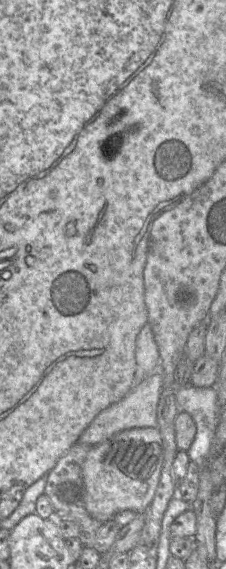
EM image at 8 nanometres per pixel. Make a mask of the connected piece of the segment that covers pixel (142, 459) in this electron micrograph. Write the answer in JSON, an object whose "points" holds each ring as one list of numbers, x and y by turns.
{"points":[[158,428,125,430,93,446,82,470,85,509,103,523,124,510,144,513,154,498,163,463,164,444]]}

